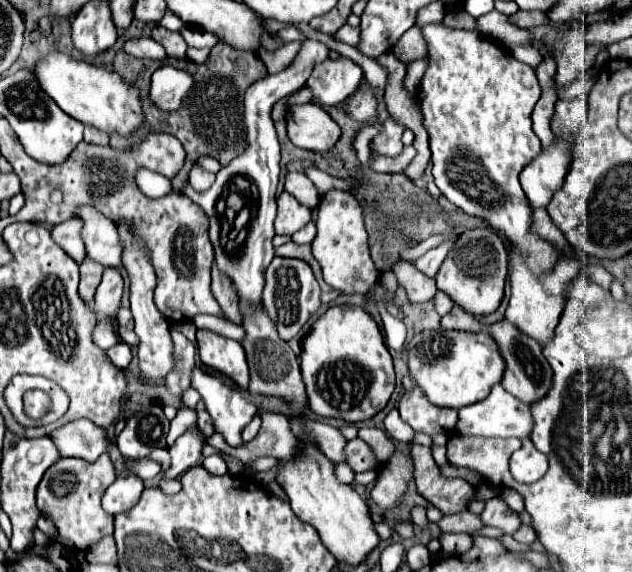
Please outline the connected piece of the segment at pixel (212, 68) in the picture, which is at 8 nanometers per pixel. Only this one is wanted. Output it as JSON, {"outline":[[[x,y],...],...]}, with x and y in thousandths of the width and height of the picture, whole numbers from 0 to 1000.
{"outline":[[[347,72],[331,96],[331,107],[321,114],[309,114],[299,103],[280,107],[280,103],[261,103],[261,114],[274,114],[280,121],[293,121],[309,135],[309,152],[290,177],[290,187],[283,194],[255,194],[236,177],[236,131],[248,121],[248,107],[242,110],[239,103],[217,103],[198,89],[188,89],[182,100],[182,124],[204,145],[210,145],[223,159],[223,191],[229,201],[229,215],[214,226],[210,236],[191,240],[188,233],[176,233],[176,253],[185,260],[198,260],[201,253],[207,257],[210,250],[220,250],[223,240],[233,233],[271,233],[277,236],[293,264],[296,278],[283,299],[283,306],[274,313],[274,334],[286,337],[290,323],[297,316],[299,295],[318,271],[337,271],[350,288],[359,288],[372,271],[378,271],[391,250],[388,250],[388,219],[384,219],[384,191],[381,191],[381,170],[388,156],[422,131],[422,121],[416,107],[400,93],[400,89],[381,89],[372,86],[353,72]]]}

